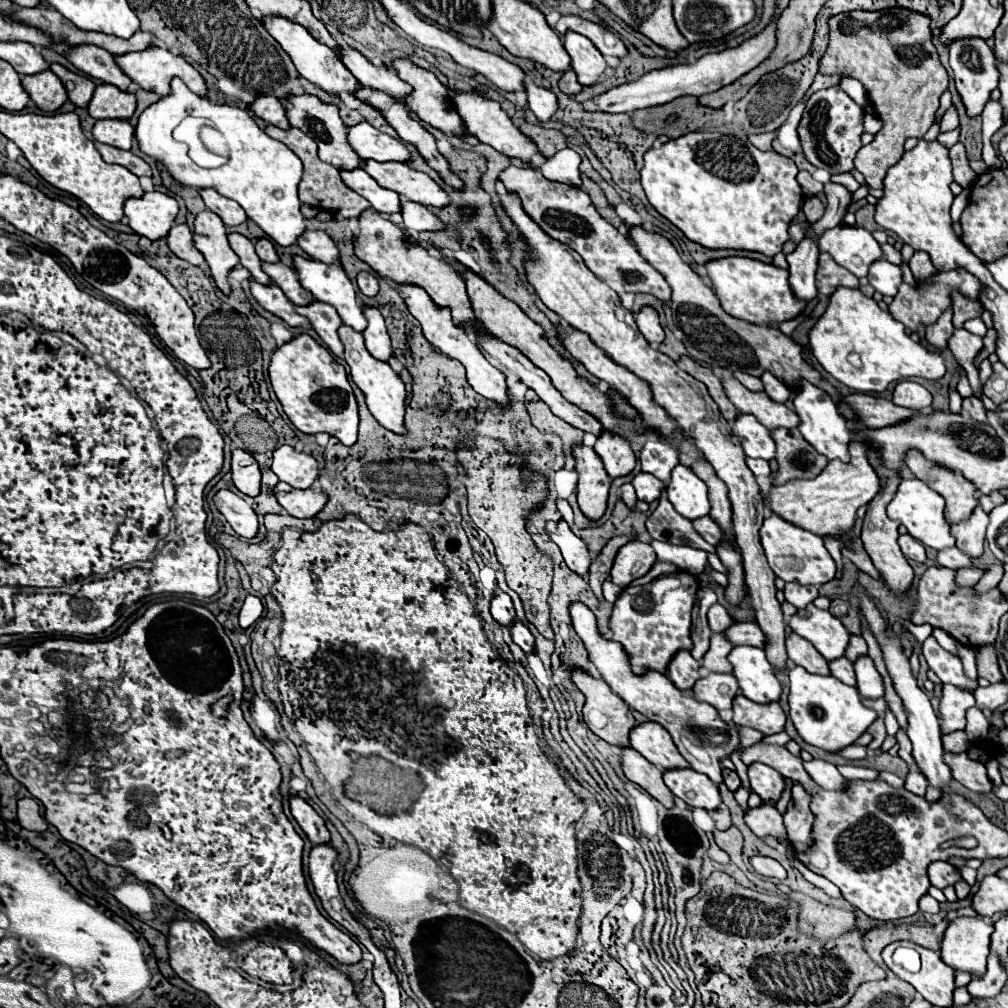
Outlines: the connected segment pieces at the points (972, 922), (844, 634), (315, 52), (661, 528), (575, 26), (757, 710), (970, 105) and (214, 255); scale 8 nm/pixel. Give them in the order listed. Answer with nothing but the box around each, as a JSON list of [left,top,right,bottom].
[[941,917,993,977],[789,603,849,661],[263,17,361,95],[647,487,715,551],[553,15,629,57],[733,693,785,735],[949,37,999,117],[193,209,239,293]]

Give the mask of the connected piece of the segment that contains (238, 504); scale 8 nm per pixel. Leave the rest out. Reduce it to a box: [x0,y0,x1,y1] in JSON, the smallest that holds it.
[213,489,257,539]

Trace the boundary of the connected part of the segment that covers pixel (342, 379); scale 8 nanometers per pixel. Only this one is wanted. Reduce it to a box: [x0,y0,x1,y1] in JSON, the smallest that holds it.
[269,333,359,445]

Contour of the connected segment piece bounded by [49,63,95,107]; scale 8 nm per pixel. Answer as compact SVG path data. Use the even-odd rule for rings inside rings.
M53 63L49 69L63 81L63 85L65 85L65 89L69 93L69 101L75 103L77 107L87 107L87 103L89 103L89 99L93 95L95 83L87 75L77 75L77 73L65 69L59 63Z

